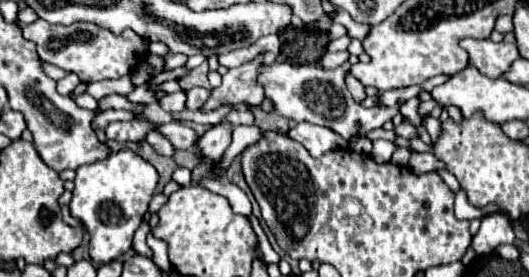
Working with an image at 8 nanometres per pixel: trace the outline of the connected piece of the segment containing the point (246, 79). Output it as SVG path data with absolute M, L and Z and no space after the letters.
M259 54L255 60L229 70L223 76L223 84L211 92L209 104L205 104L203 110L213 110L221 106L223 102L229 104L261 104L263 100L263 88L257 80L259 70L265 66L263 64L265 54Z

